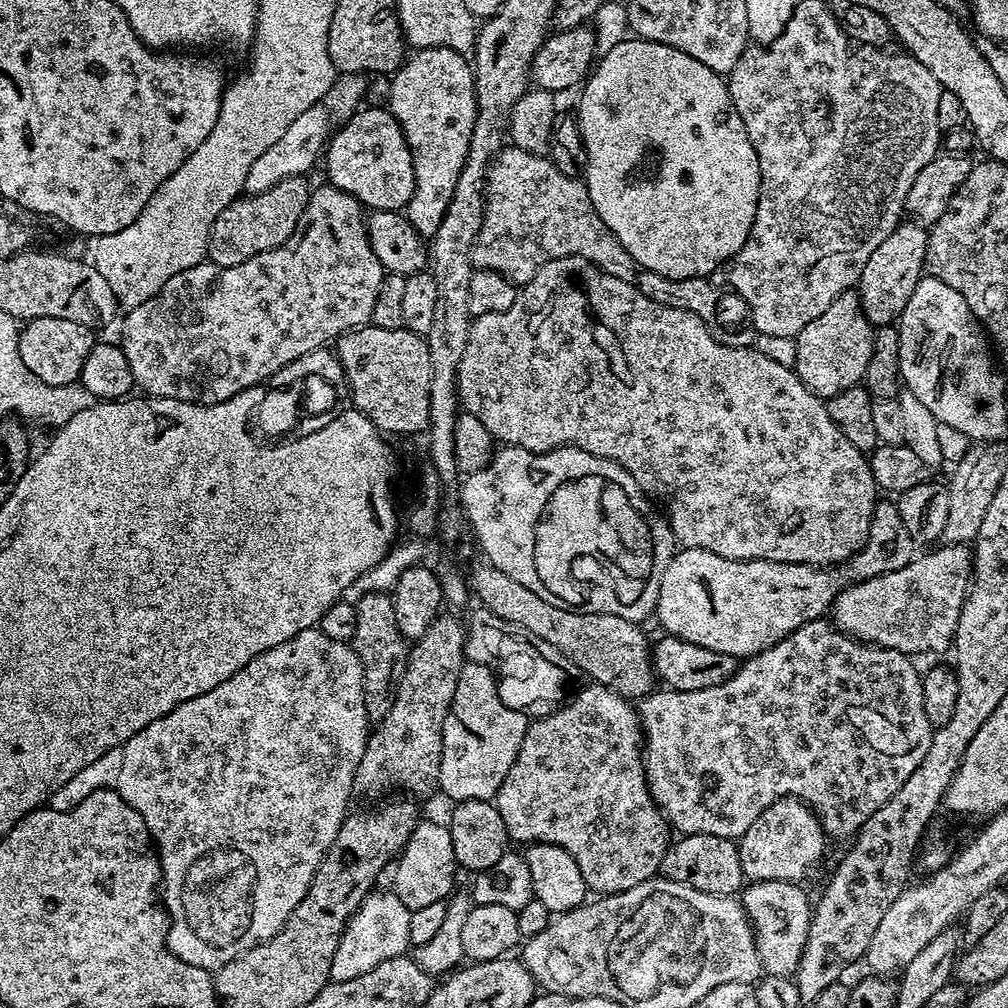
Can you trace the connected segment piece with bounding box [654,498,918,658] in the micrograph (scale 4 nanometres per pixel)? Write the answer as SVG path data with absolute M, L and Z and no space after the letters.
M884 498L877 503L872 511L872 521L870 530L863 548L845 560L842 564L835 566L825 566L815 568L812 564L787 564L786 562L770 562L769 560L731 560L722 558L718 554L710 554L710 550L698 550L697 548L680 548L676 555L672 557L670 566L666 566L666 574L662 574L662 586L658 586L658 602L656 603L655 619L660 619L660 624L664 627L663 631L669 636L677 636L686 642L692 642L694 646L706 646L706 650L718 650L718 654L730 654L739 658L747 658L758 655L762 650L774 646L782 638L789 636L794 630L798 630L806 622L819 620L831 609L832 603L838 598L838 594L844 588L851 587L852 584L866 582L870 578L878 578L882 574L890 574L894 570L902 570L914 559L918 552L918 545L910 538L910 530L902 523L902 518L898 514L895 503L891 499Z

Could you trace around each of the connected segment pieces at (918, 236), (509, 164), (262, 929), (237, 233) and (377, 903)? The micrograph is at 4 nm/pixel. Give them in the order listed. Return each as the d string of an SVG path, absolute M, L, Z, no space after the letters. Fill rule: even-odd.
M908 218L897 224L896 228L866 258L866 266L862 266L862 274L858 281L860 303L873 326L892 326L897 323L906 310L906 302L910 302L910 294L914 294L914 286L918 286L926 269L926 246L928 245L929 229L915 219Z
M501 147L495 153L484 185L484 221L472 247L473 269L485 268L523 286L546 262L558 256L586 258L614 278L635 281L638 265L598 218L583 179L562 174L547 155Z
M315 627L294 634L294 638L282 642L282 646L274 646L258 654L258 658L246 662L238 674L230 674L230 678L226 678L226 682L218 682L214 690L206 690L206 694L198 694L198 698L190 698L190 702L174 706L170 714L150 722L150 726L138 730L134 738L122 745L122 771L118 773L114 788L123 800L138 810L138 814L142 814L142 822L146 822L154 841L160 858L162 908L168 923L167 948L179 960L190 966L215 970L251 948L254 942L274 938L274 934L282 930L294 907L306 898L306 890L326 850L334 842L344 817L350 811L348 800L353 799L354 770L358 762L362 762L362 750L366 750L369 731L370 721L364 705L364 675L358 654L351 643L330 638Z
M291 176L278 186L262 193L241 195L214 218L208 239L207 259L211 263L229 268L238 266L266 250L282 246L300 228L300 219L310 199L310 187L304 176Z
M373 890L360 903L360 909L352 915L344 928L344 937L338 942L340 949L340 968L330 966L330 977L338 982L350 982L350 978L358 978L358 974L366 974L374 970L372 964L386 962L395 956L403 956L410 945L410 914L412 909L405 906L393 891Z

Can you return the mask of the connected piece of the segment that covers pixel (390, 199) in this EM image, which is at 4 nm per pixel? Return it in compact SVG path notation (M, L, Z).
M387 107L364 108L353 112L349 120L337 127L326 145L322 168L328 171L327 183L350 194L372 212L407 209L414 194L414 162L400 124Z

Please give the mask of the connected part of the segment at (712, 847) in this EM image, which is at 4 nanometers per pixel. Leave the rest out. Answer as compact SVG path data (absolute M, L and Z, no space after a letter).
M714 834L681 835L676 839L669 843L662 858L659 875L663 879L682 882L682 886L694 886L694 890L715 896L735 897L741 891L746 877L737 841L718 838Z

